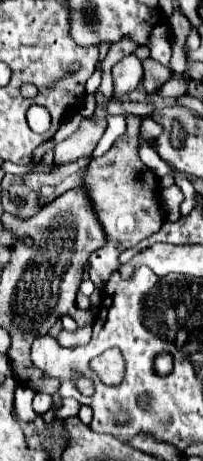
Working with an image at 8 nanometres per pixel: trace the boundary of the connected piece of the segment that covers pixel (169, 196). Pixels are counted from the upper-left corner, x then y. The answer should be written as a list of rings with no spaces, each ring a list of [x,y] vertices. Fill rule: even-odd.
[[[177,184],[163,188],[161,200],[163,200],[163,206],[167,210],[167,220],[179,220],[179,204],[183,202],[183,198],[185,196]]]

